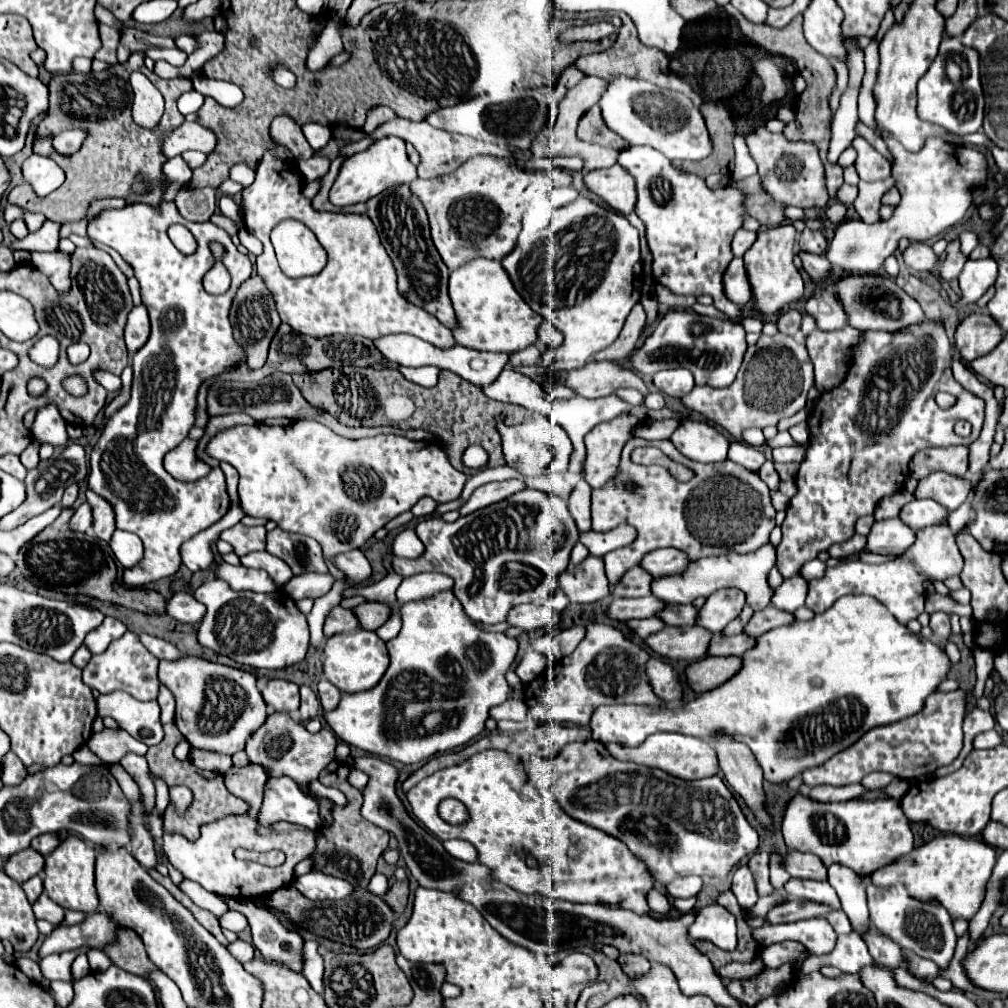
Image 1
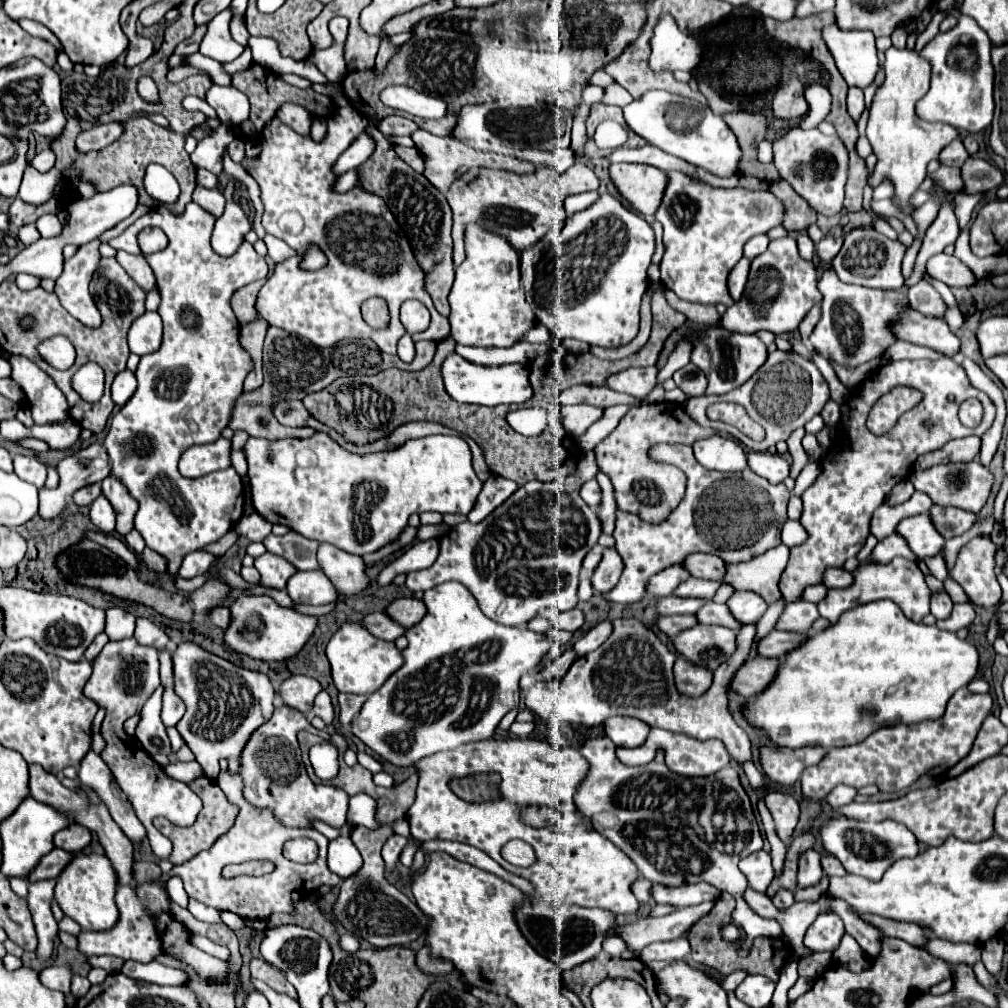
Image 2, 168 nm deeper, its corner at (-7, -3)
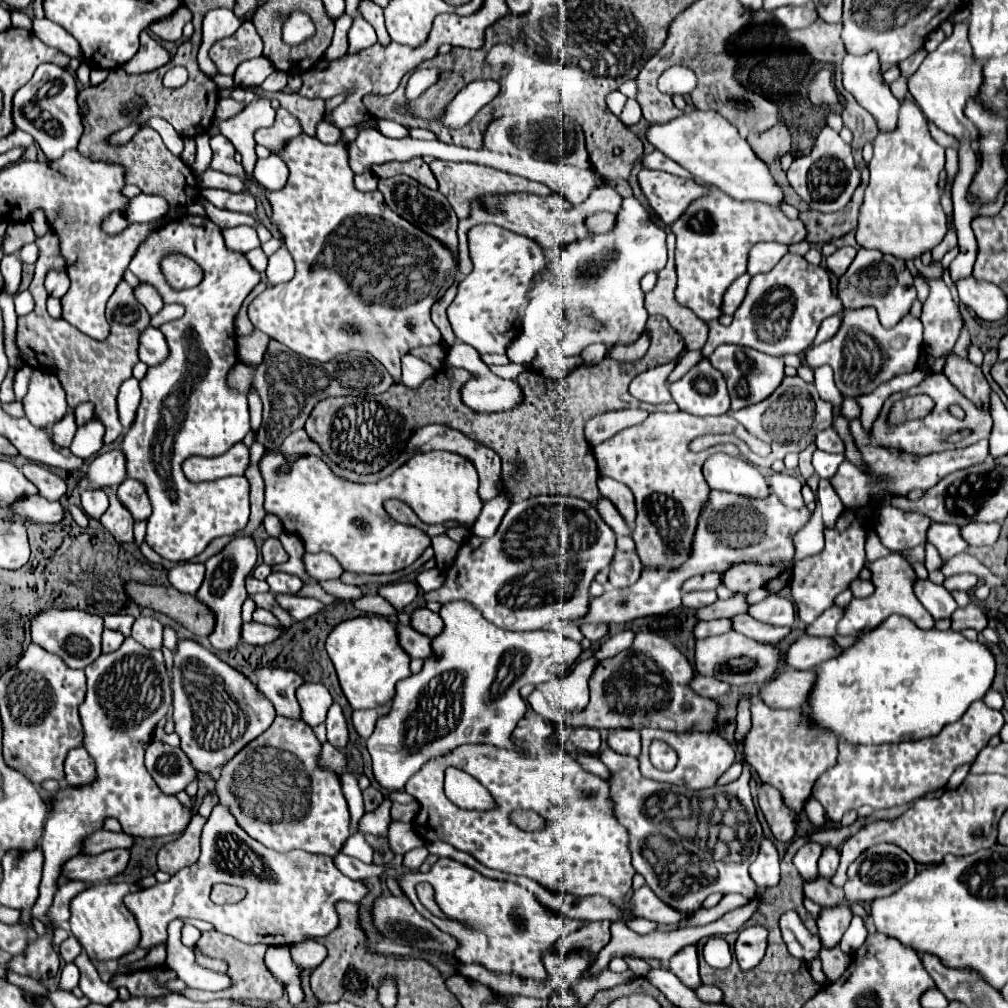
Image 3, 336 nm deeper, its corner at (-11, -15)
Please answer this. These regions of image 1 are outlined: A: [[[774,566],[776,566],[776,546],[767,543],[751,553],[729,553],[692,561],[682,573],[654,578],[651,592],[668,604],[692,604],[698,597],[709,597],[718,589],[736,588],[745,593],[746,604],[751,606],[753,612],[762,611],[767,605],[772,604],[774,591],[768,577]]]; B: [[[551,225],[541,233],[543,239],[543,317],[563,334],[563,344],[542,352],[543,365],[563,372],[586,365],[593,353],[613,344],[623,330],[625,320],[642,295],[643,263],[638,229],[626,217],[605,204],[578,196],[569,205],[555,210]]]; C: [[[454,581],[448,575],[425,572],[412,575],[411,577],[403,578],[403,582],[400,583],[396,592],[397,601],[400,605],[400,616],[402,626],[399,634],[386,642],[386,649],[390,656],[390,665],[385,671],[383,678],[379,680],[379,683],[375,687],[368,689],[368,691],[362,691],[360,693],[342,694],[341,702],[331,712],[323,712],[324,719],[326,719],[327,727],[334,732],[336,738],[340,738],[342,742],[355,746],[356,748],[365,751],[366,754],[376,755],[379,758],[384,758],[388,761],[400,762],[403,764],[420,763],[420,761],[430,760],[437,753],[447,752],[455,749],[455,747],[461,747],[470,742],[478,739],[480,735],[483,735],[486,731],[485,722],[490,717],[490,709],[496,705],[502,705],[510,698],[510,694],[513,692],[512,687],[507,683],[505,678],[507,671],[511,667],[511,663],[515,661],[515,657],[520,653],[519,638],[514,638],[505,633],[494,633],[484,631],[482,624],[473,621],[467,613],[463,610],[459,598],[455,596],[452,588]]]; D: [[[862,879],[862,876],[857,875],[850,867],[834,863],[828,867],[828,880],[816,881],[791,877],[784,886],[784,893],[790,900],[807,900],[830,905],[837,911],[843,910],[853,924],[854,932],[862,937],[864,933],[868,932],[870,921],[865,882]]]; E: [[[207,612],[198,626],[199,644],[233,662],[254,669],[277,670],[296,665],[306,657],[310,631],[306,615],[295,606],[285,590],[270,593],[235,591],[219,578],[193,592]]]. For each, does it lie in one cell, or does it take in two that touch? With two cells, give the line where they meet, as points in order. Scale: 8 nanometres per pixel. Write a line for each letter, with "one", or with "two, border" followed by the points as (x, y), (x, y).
A: one
B: one
C: two, border (451, 590), (442, 590), (433, 596), (415, 599), (400, 606)
D: two, border (828, 880), (838, 897), (842, 909)
E: one

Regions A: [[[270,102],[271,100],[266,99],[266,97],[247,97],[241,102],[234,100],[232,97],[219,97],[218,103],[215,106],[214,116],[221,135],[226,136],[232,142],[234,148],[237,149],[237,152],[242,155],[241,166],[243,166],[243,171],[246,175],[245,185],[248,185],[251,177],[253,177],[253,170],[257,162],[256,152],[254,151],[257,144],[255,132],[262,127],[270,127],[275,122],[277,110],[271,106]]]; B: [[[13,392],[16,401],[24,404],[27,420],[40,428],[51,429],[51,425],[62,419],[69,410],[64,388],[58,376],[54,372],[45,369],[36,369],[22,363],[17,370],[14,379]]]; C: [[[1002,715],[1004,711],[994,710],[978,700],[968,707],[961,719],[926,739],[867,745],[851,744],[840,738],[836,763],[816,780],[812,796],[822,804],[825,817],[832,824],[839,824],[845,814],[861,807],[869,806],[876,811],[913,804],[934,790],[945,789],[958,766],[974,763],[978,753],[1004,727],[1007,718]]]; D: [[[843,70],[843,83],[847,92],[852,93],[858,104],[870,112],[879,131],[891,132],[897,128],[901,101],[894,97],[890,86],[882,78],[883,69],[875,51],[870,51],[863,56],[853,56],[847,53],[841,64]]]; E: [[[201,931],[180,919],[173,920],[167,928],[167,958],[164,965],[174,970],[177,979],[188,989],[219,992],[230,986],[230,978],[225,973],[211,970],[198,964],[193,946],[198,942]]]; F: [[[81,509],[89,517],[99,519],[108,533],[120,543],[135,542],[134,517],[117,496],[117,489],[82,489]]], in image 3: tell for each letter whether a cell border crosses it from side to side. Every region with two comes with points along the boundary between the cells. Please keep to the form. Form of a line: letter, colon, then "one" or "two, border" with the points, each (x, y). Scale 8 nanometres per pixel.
A: two, border (250, 98), (250, 102), (236, 115), (217, 122)
B: two, border (36, 370), (32, 373), (27, 392), (21, 400)
C: one
D: one
E: two, border (183, 924), (180, 929), (180, 940), (184, 945), (192, 948)
F: two, border (102, 489), (106, 495), (108, 505), (99, 518)

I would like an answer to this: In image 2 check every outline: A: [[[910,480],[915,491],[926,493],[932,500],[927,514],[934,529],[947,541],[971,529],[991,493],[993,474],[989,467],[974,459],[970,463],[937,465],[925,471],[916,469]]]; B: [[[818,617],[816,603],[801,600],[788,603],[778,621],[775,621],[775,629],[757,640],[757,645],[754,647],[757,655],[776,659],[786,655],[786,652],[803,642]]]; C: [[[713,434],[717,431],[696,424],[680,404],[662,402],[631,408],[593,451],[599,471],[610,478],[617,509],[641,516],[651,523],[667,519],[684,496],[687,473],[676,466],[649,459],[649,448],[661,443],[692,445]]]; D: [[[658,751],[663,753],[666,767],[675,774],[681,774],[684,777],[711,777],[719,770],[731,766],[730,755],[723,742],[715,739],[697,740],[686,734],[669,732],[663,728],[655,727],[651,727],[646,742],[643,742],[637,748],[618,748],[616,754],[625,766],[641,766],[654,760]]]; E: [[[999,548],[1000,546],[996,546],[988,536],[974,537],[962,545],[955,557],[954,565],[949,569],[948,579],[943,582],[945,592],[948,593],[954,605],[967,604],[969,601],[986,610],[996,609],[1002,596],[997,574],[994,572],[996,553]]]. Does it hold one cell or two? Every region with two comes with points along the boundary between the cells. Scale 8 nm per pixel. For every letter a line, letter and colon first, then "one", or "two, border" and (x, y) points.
A: two, border (932, 503), (960, 507), (967, 511), (972, 511), (976, 515)
B: two, border (774, 629), (794, 631), (805, 636)
C: one
D: one
E: two, border (948, 578), (951, 578), (960, 586), (969, 600)

